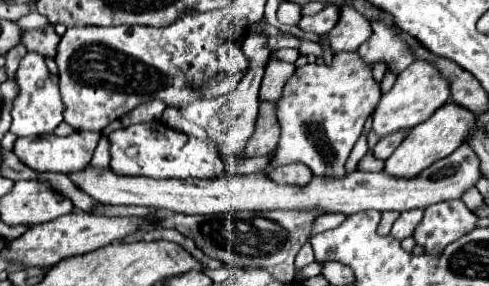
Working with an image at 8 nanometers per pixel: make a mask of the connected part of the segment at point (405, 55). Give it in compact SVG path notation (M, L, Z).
M372 21L372 27L374 35L358 47L364 63L372 65L376 61L386 61L388 69L392 69L394 73L404 71L414 61L412 51L408 51L408 45L402 39L398 39L394 31L388 31L384 23Z

